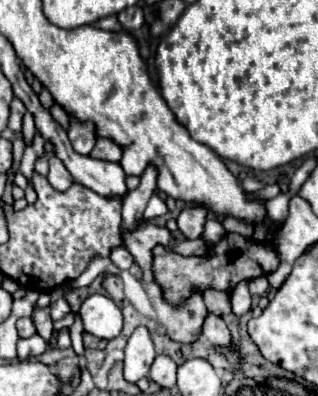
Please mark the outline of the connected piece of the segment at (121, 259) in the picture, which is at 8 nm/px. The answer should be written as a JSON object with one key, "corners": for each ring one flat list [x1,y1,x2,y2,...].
{"corners":[[114,248,110,254,110,260,114,262,114,266,118,266,120,270,128,270,134,264,132,254,126,248]]}

